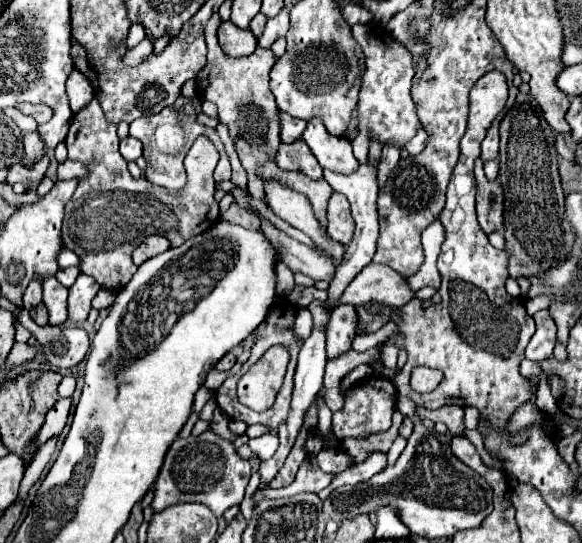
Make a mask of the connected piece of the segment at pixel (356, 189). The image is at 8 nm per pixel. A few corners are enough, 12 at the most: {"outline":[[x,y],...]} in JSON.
{"outline":[[376,168],[324,170],[352,206],[354,238],[328,286],[330,314],[352,278],[372,262],[378,240]]}

